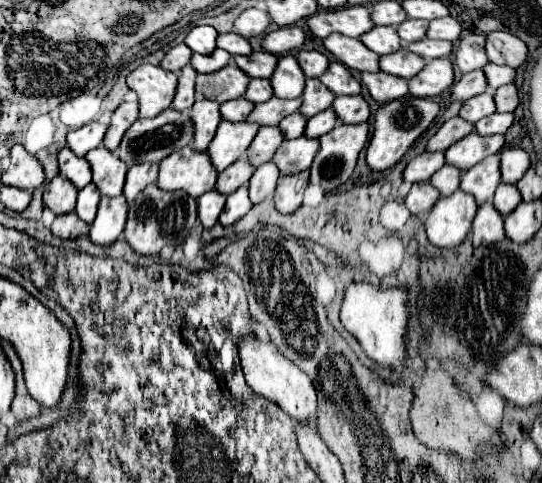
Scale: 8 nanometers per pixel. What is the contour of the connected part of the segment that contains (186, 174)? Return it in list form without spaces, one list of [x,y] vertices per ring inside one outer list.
[[[181,147],[179,151],[173,151],[167,159],[159,163],[159,177],[157,185],[163,191],[187,191],[191,197],[199,197],[215,187],[217,171],[211,167],[211,161],[207,153],[197,153],[191,147]]]

